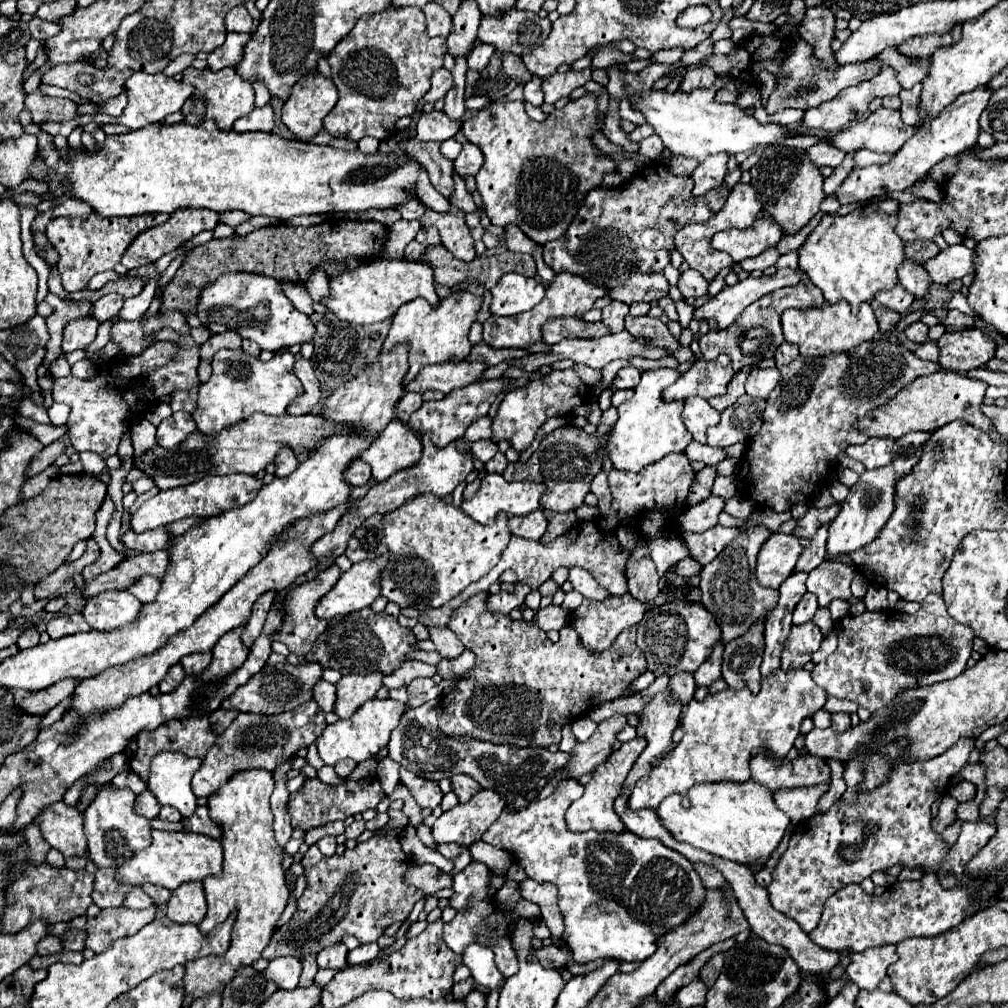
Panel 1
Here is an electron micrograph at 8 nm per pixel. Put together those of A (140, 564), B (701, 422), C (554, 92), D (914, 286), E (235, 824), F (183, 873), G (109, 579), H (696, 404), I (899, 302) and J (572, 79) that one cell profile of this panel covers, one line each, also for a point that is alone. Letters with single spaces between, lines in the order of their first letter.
A G
B H
C J
D
E
F
I

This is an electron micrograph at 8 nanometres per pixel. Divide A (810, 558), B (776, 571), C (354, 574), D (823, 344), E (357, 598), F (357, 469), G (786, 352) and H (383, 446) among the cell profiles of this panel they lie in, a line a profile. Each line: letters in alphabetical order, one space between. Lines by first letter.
A
B
C E
D
F
G
H

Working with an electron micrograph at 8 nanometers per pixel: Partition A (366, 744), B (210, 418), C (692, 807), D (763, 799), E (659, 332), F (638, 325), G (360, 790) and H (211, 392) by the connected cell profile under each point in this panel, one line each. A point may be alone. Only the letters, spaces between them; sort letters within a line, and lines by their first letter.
A
B H
C D
E F
G

